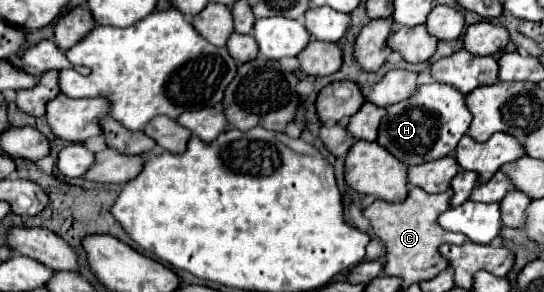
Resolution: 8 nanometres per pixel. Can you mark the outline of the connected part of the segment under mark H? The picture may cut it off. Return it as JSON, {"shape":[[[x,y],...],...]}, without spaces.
{"shape":[[[432,82],[420,86],[414,98],[388,106],[388,114],[382,120],[376,142],[408,166],[424,164],[430,160],[450,156],[456,150],[460,138],[468,132],[470,122],[472,114],[466,108],[464,94],[460,90],[454,90],[454,86]]]}

